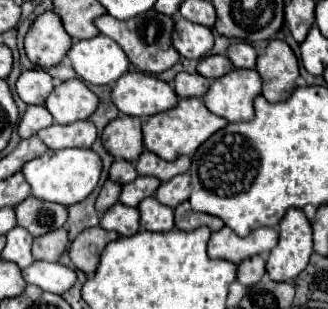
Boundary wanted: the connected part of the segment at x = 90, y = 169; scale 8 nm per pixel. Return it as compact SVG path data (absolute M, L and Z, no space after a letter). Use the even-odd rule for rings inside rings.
M90 148L48 150L44 156L34 158L22 166L22 174L32 188L32 196L48 202L58 202L62 206L82 202L96 188L100 172L102 172L102 160Z

